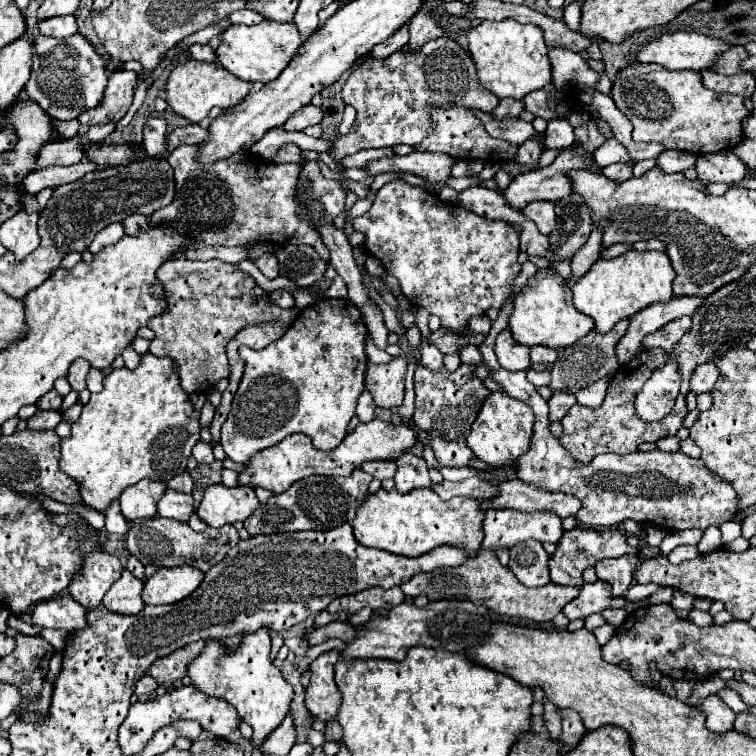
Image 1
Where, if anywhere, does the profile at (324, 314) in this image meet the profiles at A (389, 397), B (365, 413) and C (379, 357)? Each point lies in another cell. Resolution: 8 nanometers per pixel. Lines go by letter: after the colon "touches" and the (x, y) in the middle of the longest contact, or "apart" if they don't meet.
A: touches (364, 375)
B: touches (357, 401)
C: touches (364, 349)

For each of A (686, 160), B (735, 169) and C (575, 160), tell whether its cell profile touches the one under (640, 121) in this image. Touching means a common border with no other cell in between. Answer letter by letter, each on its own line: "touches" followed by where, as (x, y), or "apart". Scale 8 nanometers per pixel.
A: touches (681, 150)
B: touches (714, 152)
C: apart

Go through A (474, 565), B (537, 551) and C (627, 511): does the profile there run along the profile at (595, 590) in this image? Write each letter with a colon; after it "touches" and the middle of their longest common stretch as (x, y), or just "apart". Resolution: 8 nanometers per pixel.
A: touches (571, 599)
B: apart
C: apart

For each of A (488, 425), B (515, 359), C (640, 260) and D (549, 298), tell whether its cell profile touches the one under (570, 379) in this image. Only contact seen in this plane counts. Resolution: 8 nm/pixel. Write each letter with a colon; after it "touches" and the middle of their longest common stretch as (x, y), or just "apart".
A: apart
B: apart
C: touches (612, 326)
D: touches (576, 340)

